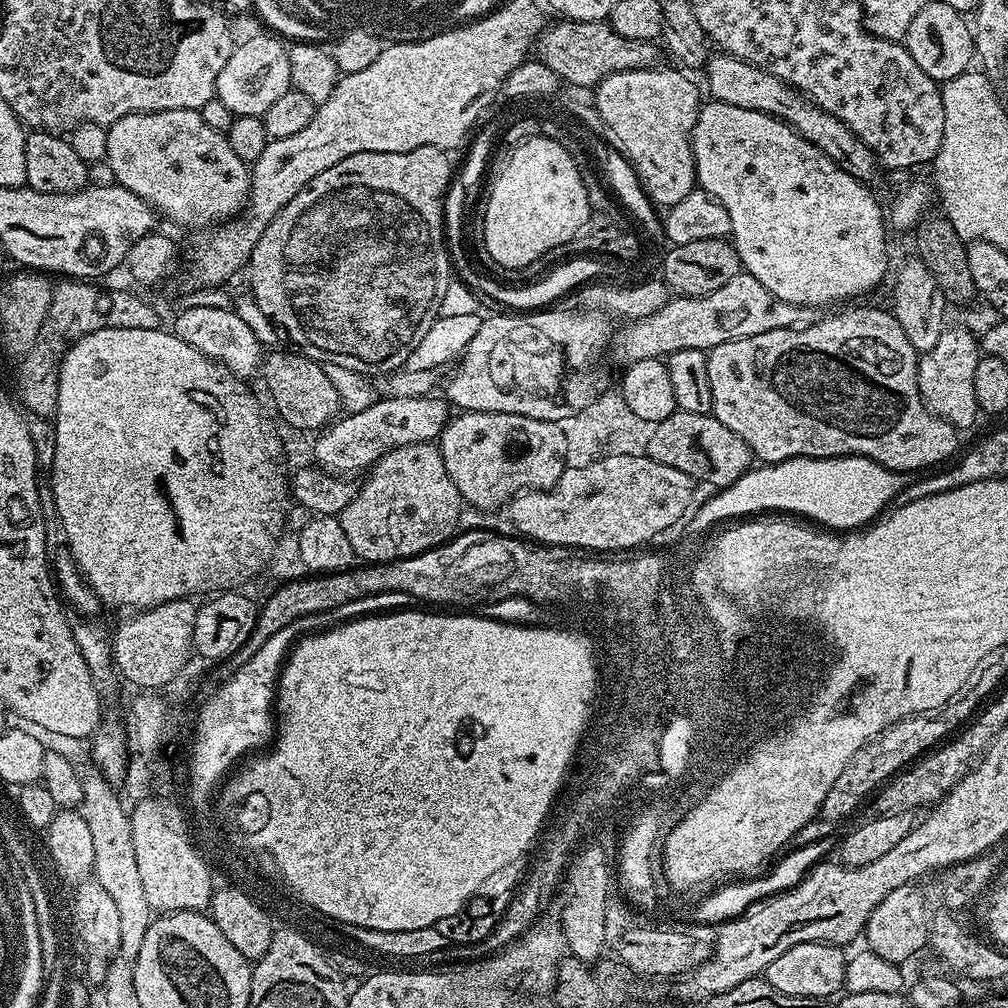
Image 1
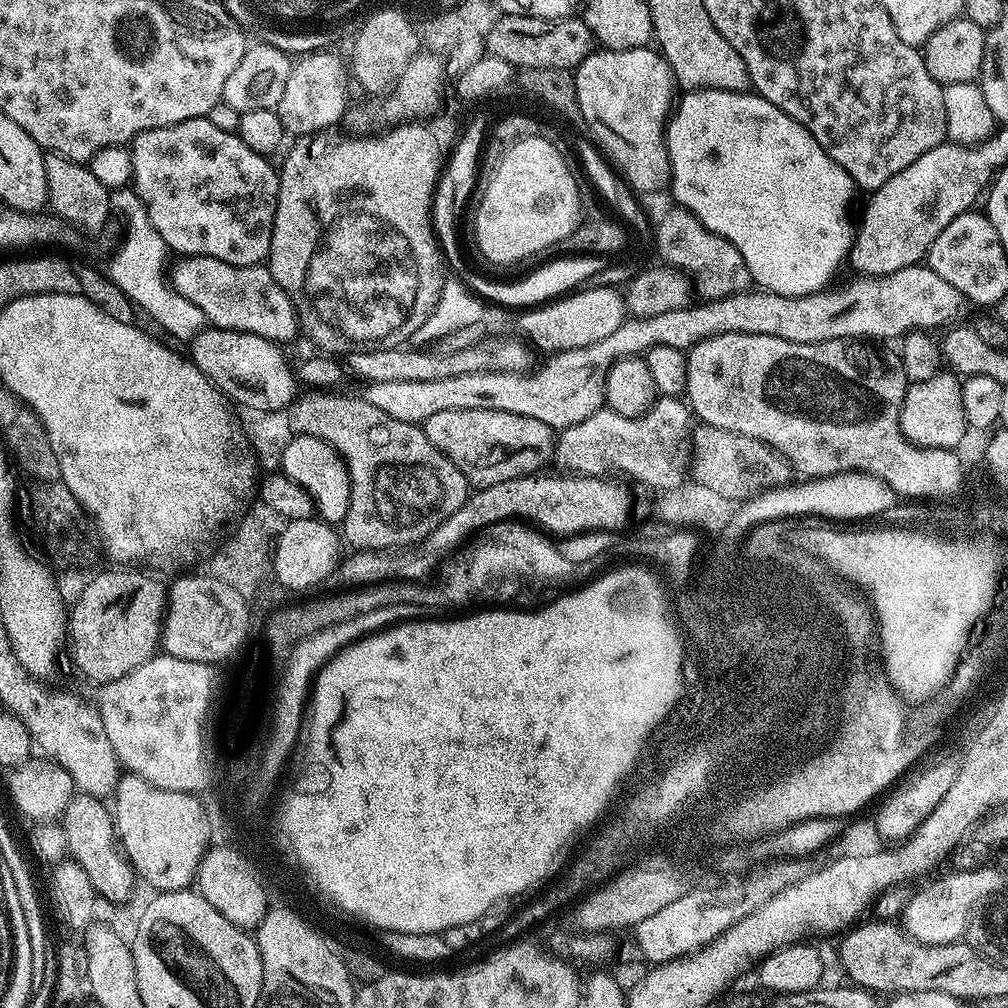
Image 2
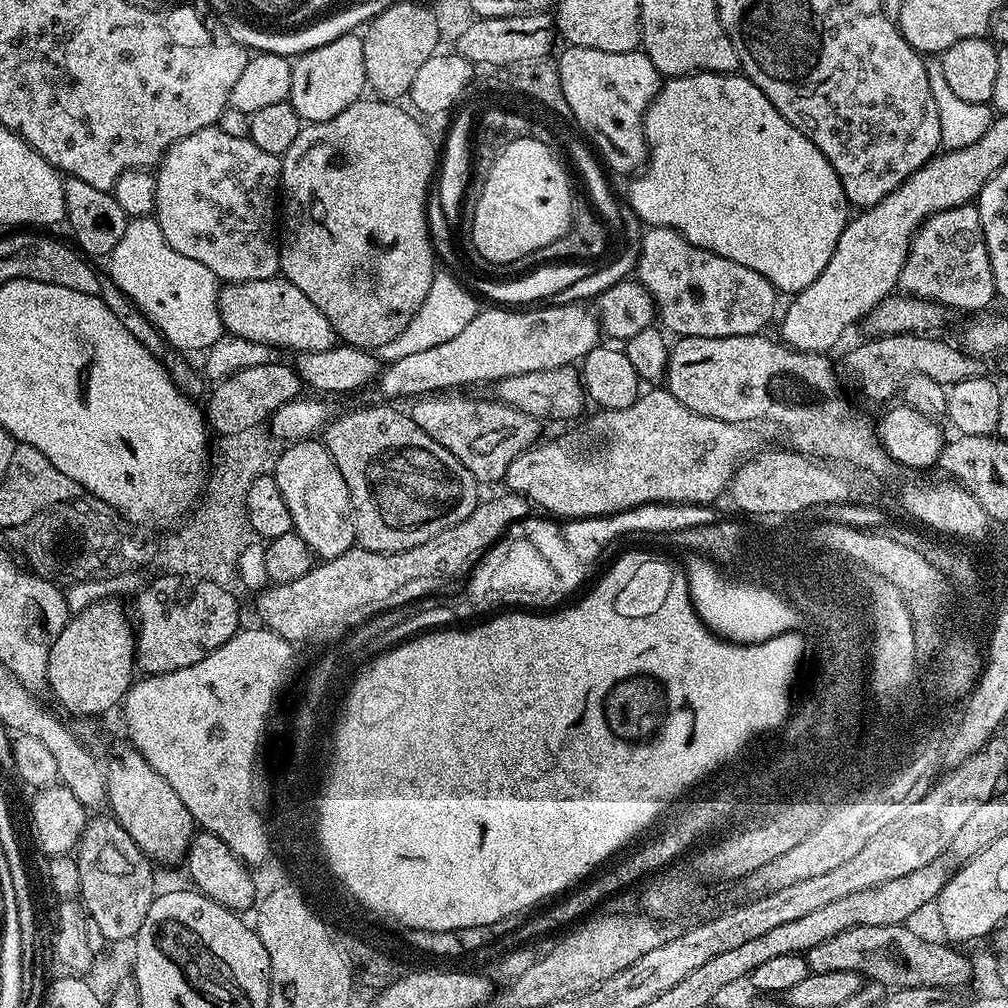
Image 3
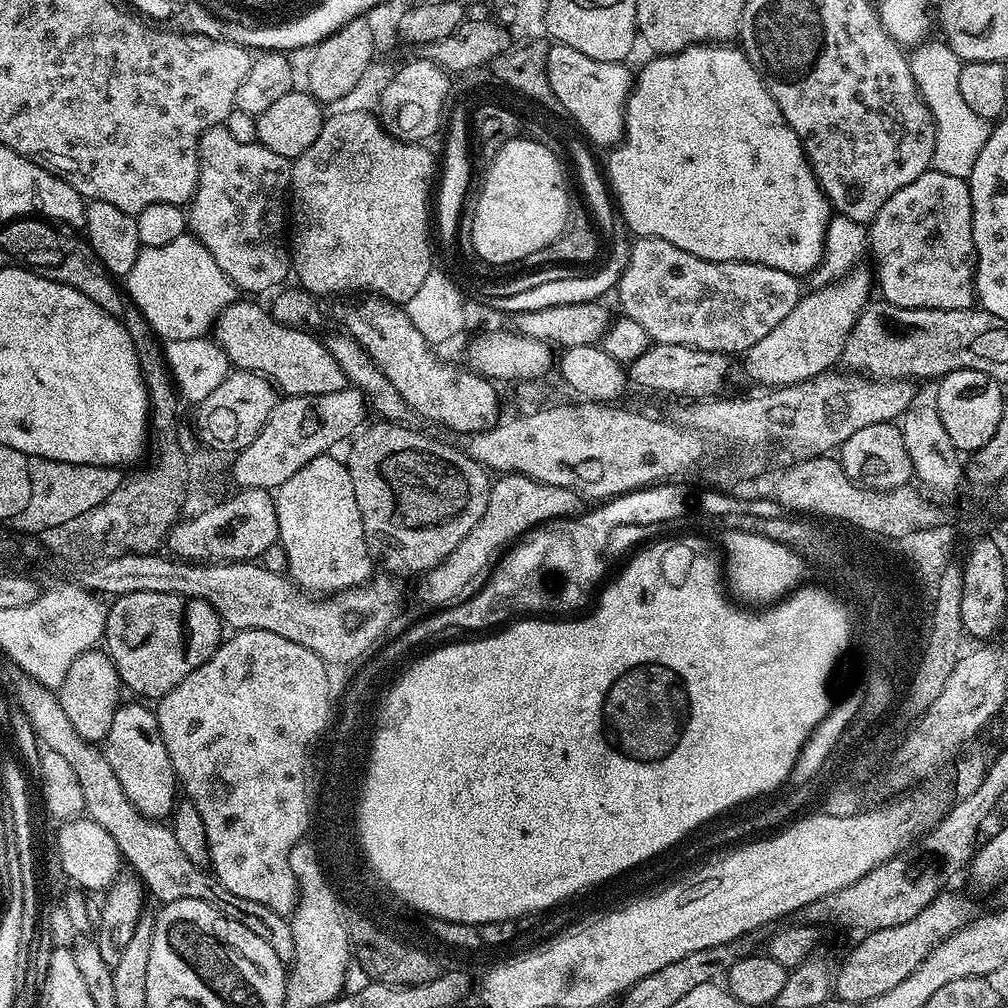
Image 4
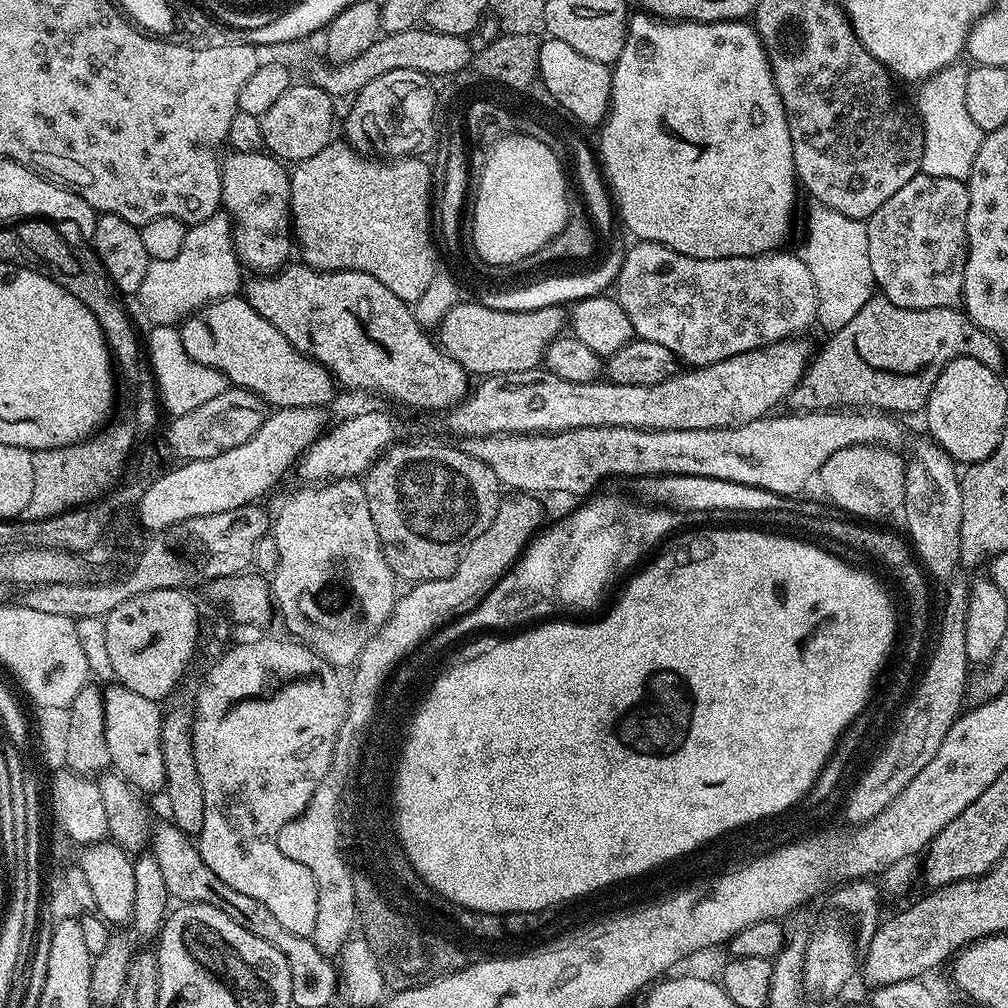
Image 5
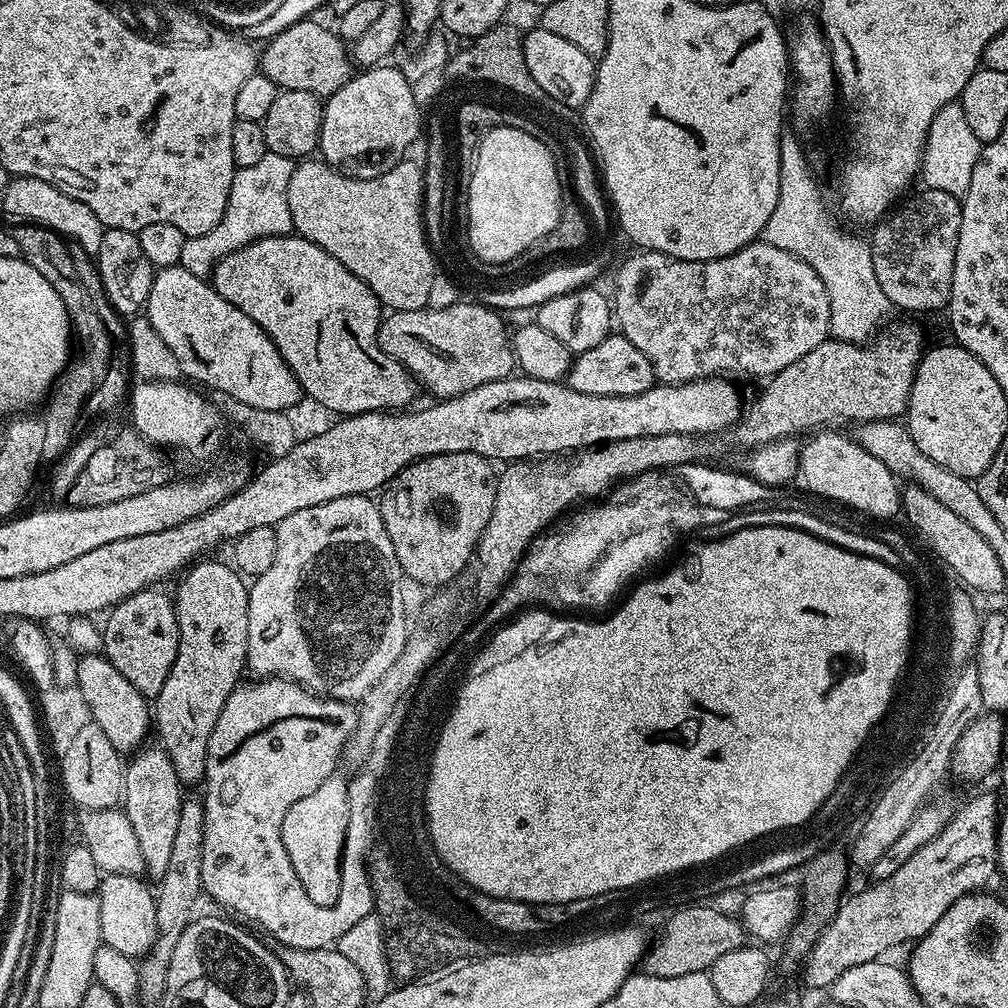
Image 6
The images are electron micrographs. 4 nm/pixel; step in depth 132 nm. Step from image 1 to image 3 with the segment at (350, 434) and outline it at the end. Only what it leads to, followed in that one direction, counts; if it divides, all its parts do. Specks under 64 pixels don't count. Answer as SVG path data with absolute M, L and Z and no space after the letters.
M319 439L298 440L274 460L276 485L290 510L292 527L306 542L313 557L321 561L338 558L356 544L356 532L352 529L352 503L346 478L336 468L328 447Z

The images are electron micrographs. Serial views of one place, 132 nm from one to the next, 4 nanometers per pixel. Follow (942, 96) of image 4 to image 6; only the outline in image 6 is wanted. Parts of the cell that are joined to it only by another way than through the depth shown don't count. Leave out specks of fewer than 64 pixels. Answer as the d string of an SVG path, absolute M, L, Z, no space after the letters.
M959 102L942 106L938 114L930 122L930 128L924 139L924 155L920 158L919 179L924 188L946 190L950 194L963 197L970 186L970 178L974 178L974 166L980 157L981 142L974 138L970 125L966 122L966 114L962 114Z

